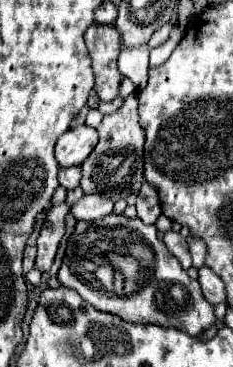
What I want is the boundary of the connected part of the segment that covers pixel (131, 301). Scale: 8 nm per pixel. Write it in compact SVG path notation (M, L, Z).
M111 212L99 218L97 222L79 220L73 234L67 240L67 250L61 268L57 272L57 280L67 288L77 290L81 298L85 298L97 310L115 314L125 322L149 322L157 326L183 330L189 336L199 336L201 332L211 328L217 320L215 306L205 300L199 282L189 278L187 270L181 268L179 260L173 254L169 254L165 242L159 238L159 230L153 224L151 226L143 224L137 216L127 218L125 214Z

